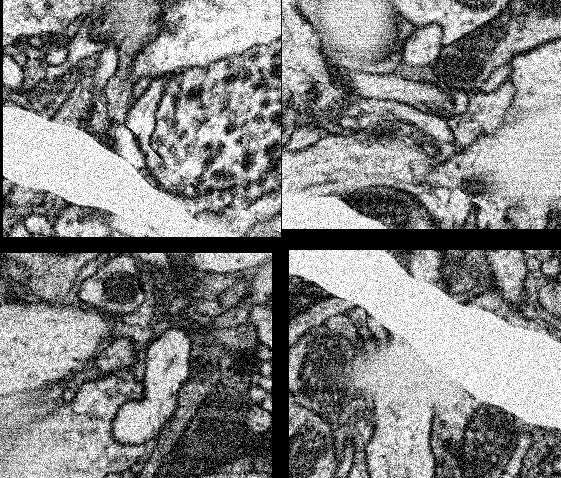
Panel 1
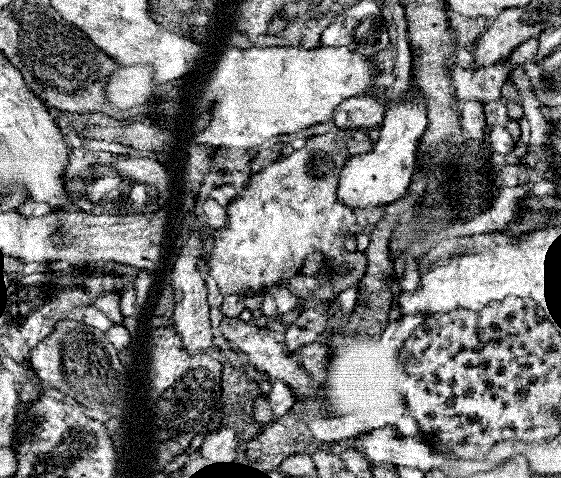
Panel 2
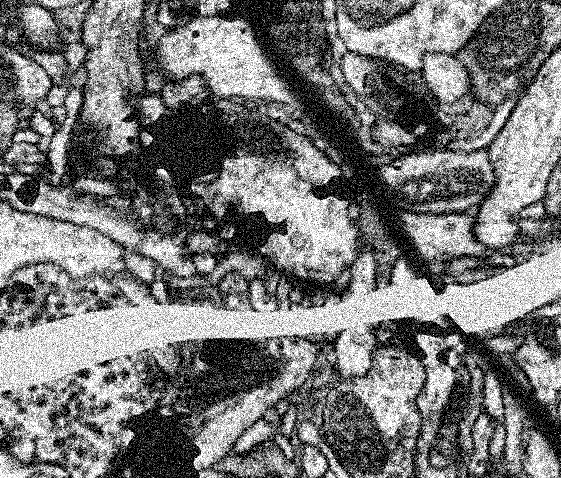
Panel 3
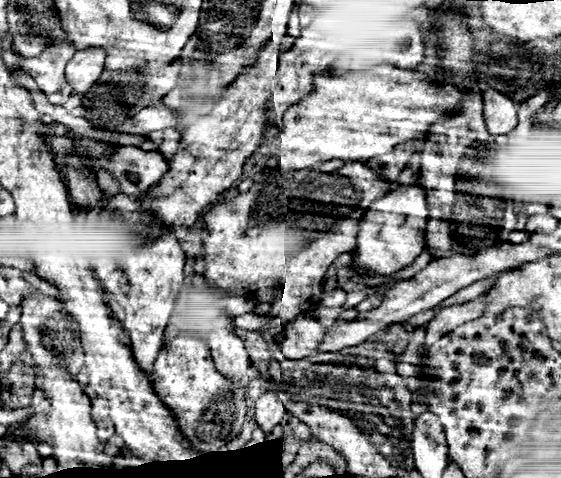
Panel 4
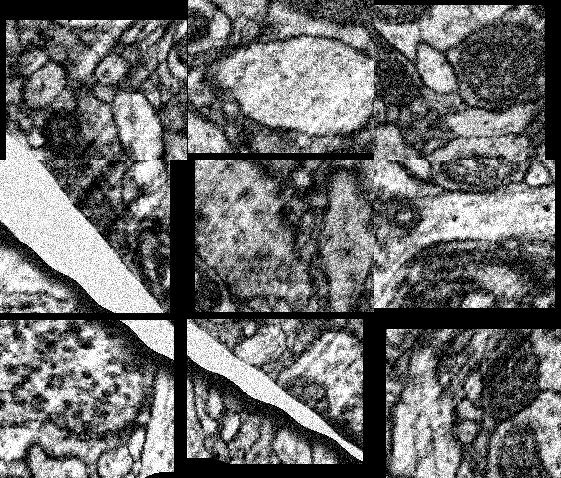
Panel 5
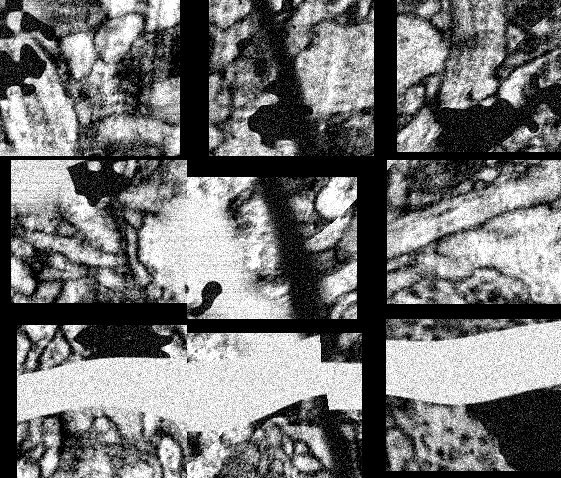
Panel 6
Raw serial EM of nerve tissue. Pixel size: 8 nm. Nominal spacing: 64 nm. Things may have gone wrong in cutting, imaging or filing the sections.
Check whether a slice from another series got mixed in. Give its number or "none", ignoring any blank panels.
none

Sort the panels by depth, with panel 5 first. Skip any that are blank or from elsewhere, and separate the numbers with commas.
5, 1, 2, 3, 6, 4

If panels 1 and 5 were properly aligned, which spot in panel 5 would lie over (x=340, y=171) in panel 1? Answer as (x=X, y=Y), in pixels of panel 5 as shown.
(x=510, y=221)

